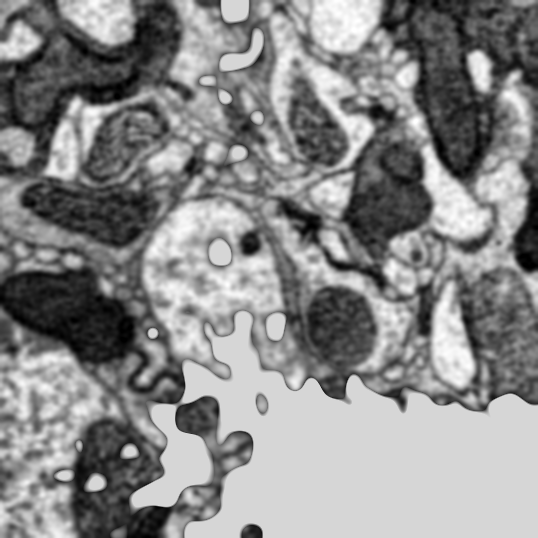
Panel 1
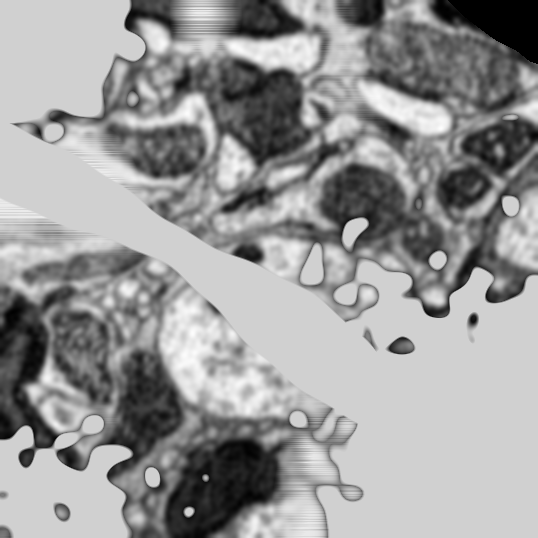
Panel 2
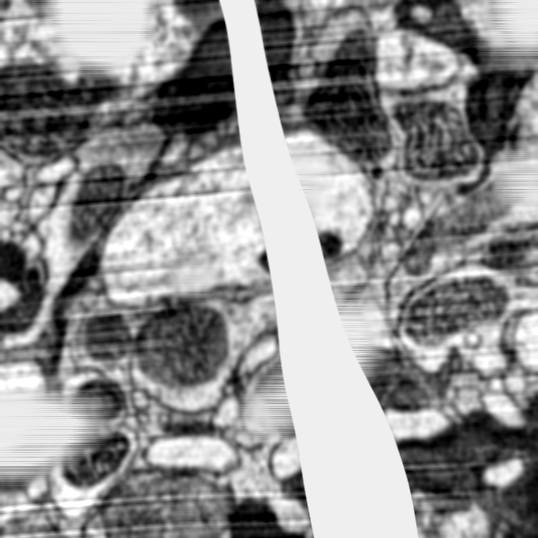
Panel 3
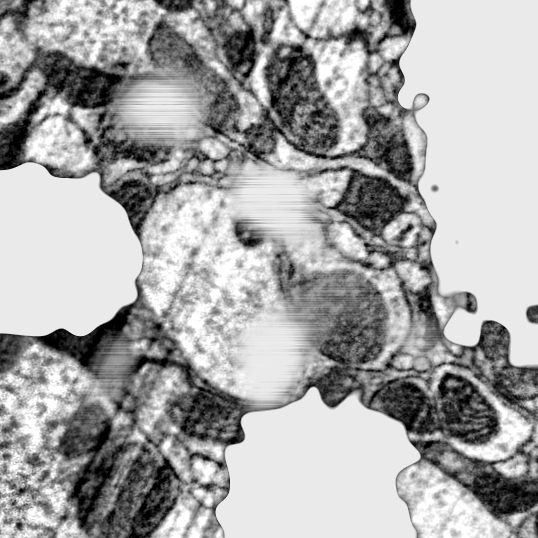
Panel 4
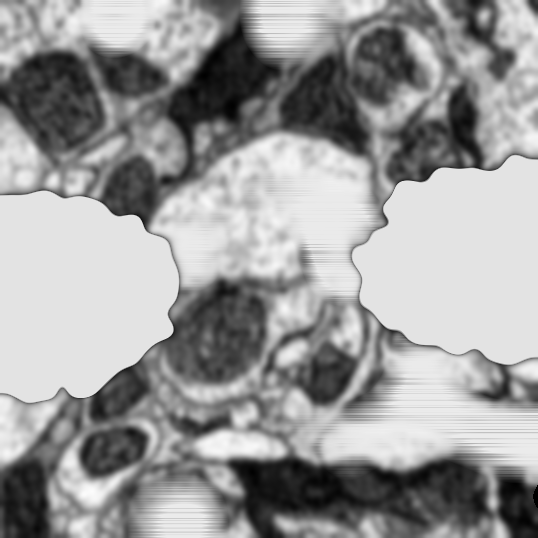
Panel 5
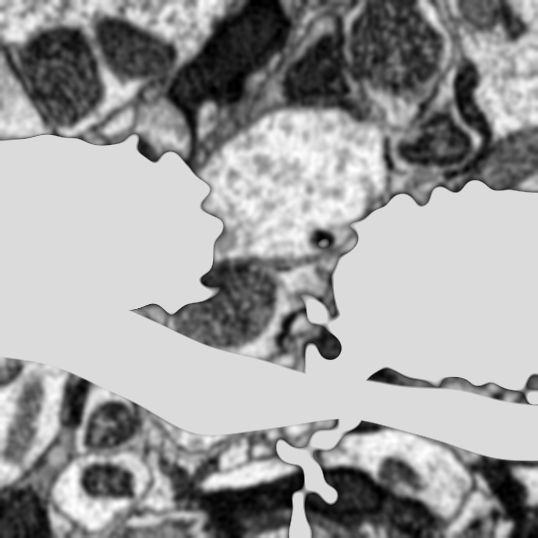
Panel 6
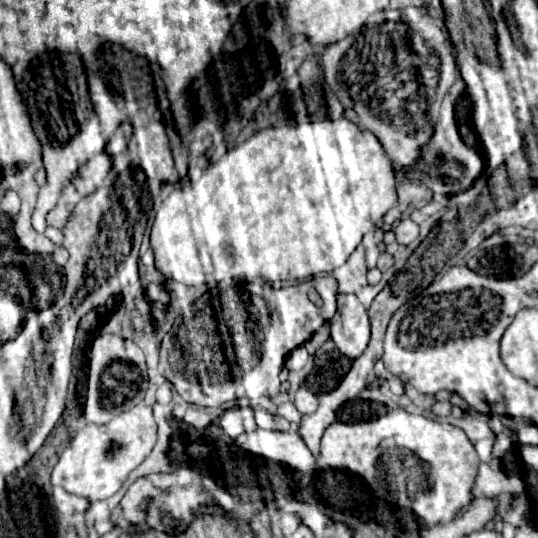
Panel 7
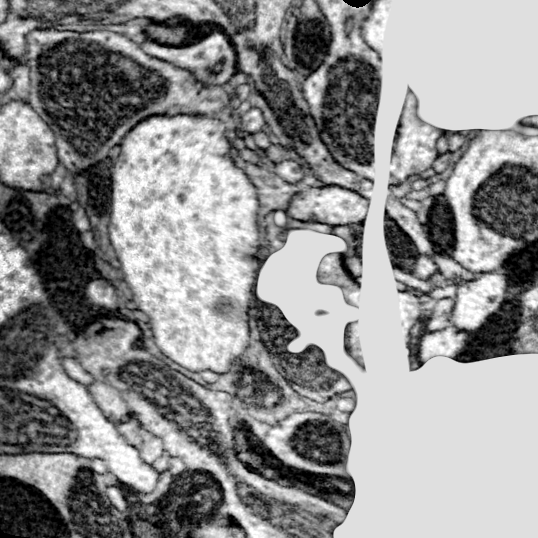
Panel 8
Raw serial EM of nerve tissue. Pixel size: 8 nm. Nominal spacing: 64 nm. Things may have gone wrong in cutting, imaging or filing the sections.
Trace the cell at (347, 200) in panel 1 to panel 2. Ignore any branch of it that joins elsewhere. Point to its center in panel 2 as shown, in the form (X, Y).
(234, 165)

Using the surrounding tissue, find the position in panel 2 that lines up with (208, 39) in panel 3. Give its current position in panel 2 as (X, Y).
(215, 520)

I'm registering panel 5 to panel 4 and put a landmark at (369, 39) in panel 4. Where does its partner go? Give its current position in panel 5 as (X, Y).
(488, 390)

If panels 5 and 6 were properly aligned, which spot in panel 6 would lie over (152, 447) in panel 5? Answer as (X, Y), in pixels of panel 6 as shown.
(143, 488)

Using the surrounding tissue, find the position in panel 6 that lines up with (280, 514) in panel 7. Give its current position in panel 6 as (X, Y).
(276, 533)

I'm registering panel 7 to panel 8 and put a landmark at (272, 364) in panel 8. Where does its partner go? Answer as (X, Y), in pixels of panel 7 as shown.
(181, 310)

